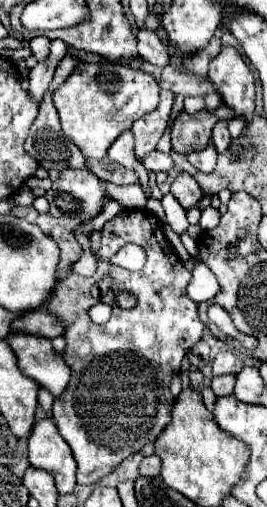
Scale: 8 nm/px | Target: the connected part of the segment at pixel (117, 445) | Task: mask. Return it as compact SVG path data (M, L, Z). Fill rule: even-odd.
M130 210L126 214L120 214L108 220L102 228L102 244L100 244L102 258L98 260L96 274L92 278L84 278L70 272L70 276L58 284L54 292L56 296L46 306L50 312L60 316L60 320L66 324L66 332L64 332L66 350L62 356L72 370L72 378L68 388L62 392L62 396L54 400L52 416L60 436L68 442L78 462L78 474L76 474L78 484L96 484L104 474L110 474L124 458L140 452L144 444L154 442L158 434L164 430L164 426L170 422L170 408L174 404L174 398L170 394L170 380L174 378L174 374L180 372L182 358L188 354L190 346L202 338L204 332L204 324L198 318L198 304L190 300L186 294L190 272L184 268L174 248L172 250L170 248L172 246L164 236L164 226L152 212ZM126 244L136 244L146 252L146 264L138 272L112 266L110 262L104 260L104 258L112 258ZM106 276L110 278L110 290L100 298L94 298L90 294L90 288ZM118 290L134 292L138 298L138 306L132 310L120 310L114 304L114 294ZM96 302L106 302L112 306L112 318L102 326L90 322L88 316L88 310Z

